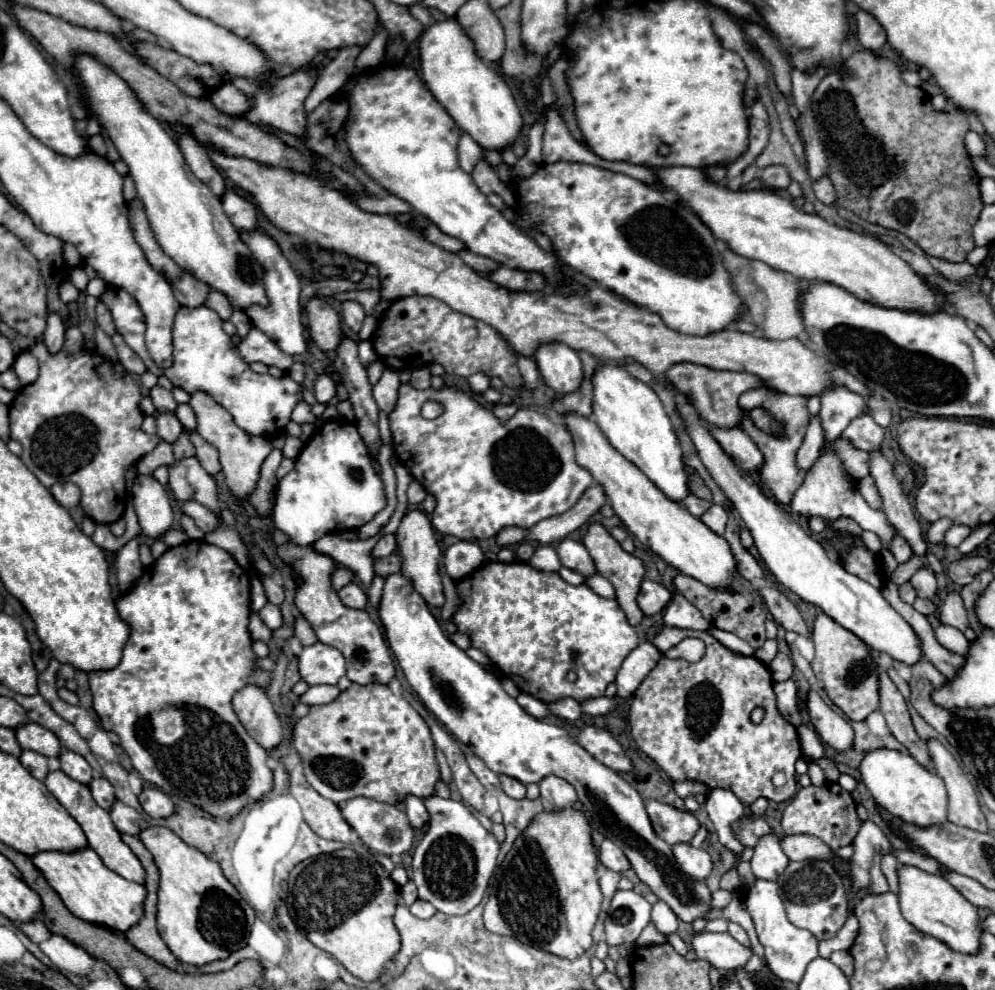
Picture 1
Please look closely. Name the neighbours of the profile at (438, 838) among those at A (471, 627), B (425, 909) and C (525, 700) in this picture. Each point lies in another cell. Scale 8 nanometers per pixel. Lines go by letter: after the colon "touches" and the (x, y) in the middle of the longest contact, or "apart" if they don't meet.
A: apart
B: touches (429, 903)
C: apart

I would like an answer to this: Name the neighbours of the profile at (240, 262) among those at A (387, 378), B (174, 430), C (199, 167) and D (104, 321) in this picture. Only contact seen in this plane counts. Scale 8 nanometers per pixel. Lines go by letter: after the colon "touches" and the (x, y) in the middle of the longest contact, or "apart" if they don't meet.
A: apart
B: apart
C: touches (193, 173)
D: apart

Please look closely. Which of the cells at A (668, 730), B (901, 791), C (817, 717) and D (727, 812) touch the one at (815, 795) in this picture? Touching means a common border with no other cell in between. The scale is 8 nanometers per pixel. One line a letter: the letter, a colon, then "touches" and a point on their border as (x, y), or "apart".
A: touches (794, 795)
B: apart
C: apart
D: apart

